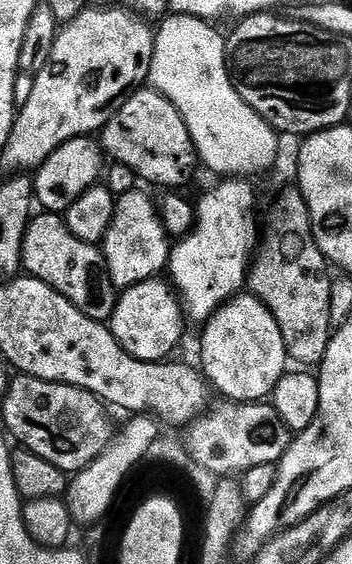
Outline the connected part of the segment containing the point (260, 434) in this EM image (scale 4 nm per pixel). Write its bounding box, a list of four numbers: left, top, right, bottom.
[187,402,293,477]

